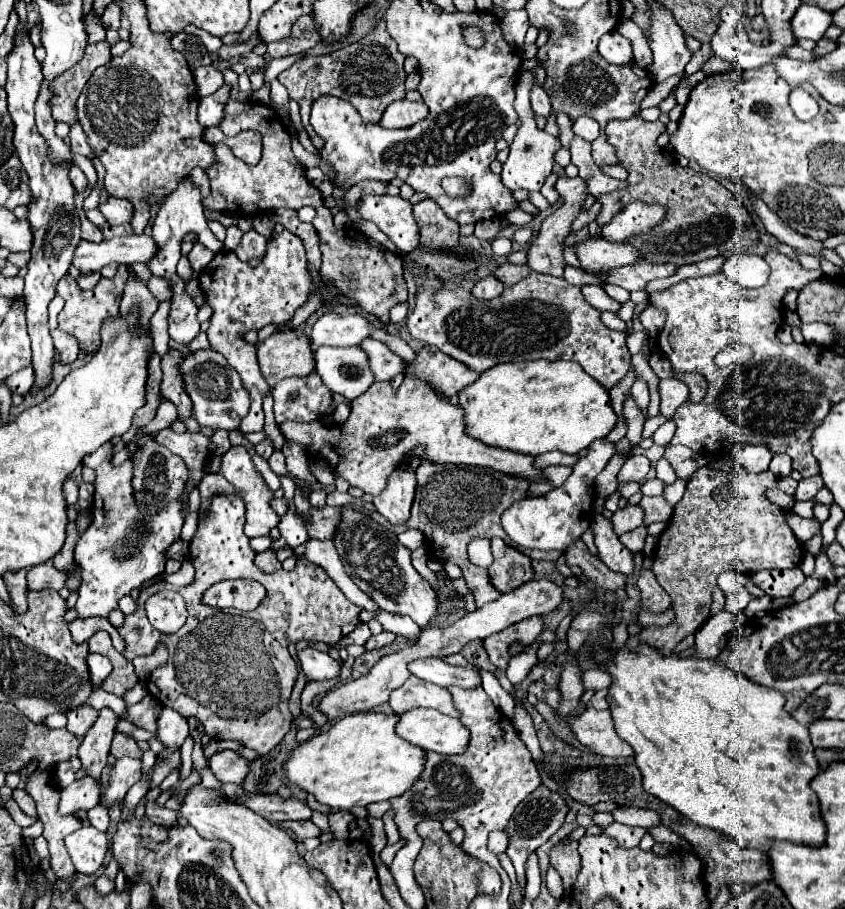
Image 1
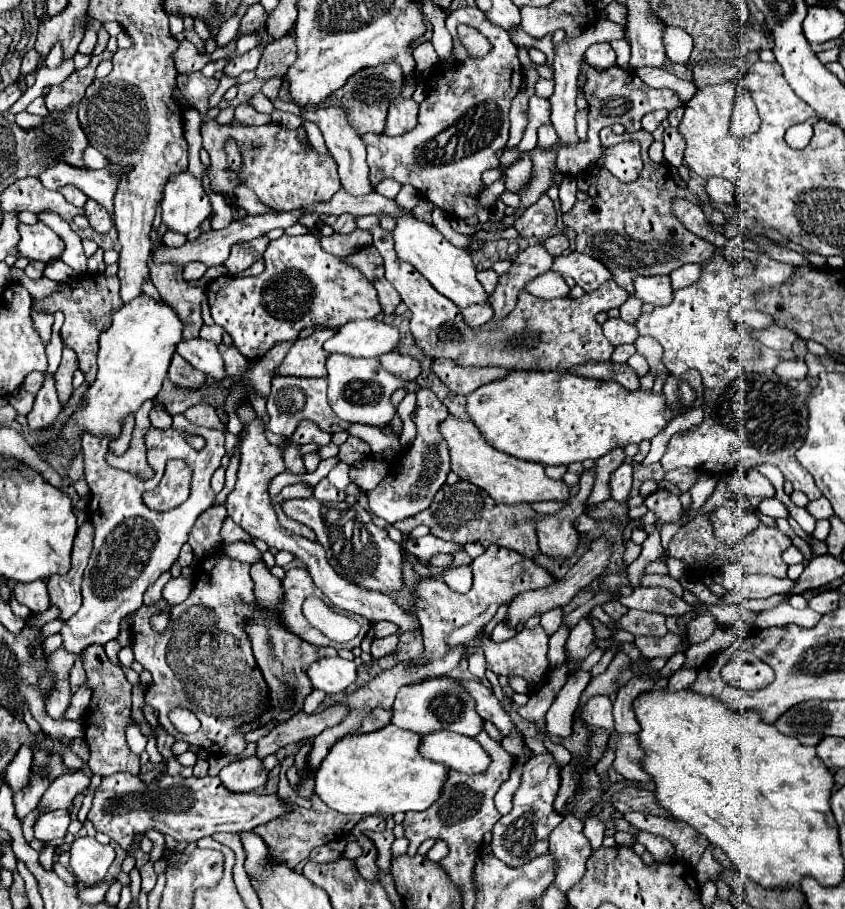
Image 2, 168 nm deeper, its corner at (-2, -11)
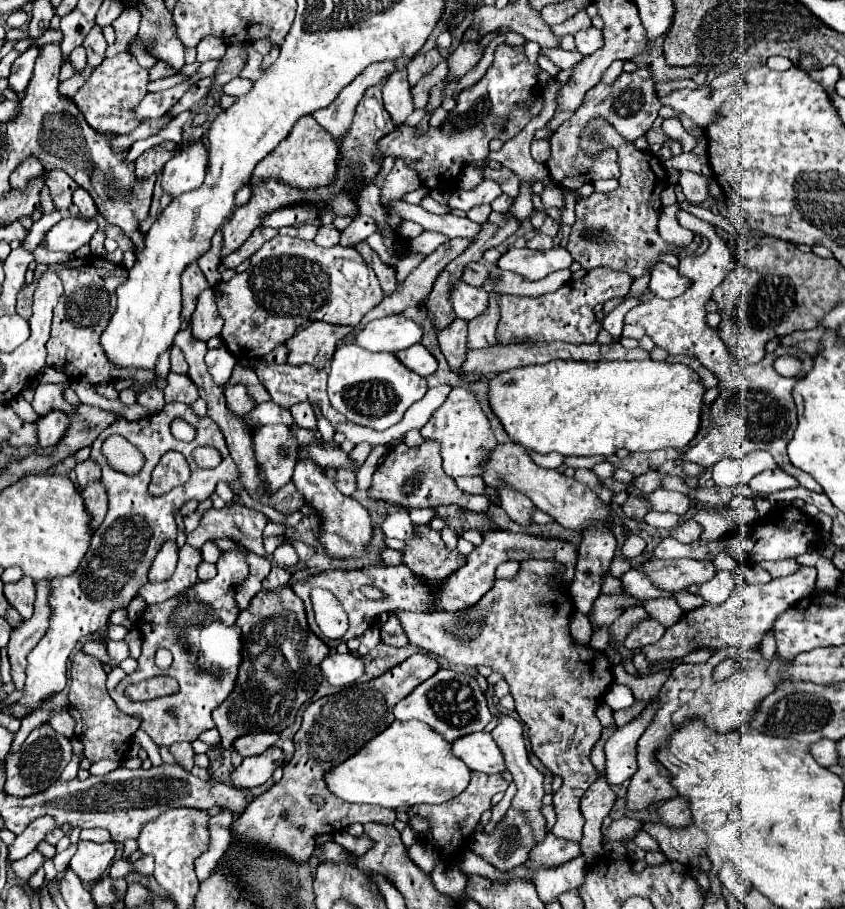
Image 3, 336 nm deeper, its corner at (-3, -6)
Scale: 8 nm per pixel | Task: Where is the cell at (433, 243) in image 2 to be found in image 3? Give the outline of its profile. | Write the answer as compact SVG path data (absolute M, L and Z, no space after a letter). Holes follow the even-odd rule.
M458 280L452 290L452 304L454 304L456 318L470 322L470 320L478 318L480 314L484 314L486 306L488 306L488 294L480 288L468 286L462 280Z

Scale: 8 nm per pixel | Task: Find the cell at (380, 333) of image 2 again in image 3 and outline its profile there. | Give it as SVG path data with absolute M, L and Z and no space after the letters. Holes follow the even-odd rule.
M386 316L372 320L362 332L354 334L356 344L370 352L400 352L420 342L422 328L400 316Z

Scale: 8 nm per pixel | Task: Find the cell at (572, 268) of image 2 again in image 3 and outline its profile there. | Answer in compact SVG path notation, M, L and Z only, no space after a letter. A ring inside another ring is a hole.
M510 248L498 260L500 270L516 272L518 276L530 282L540 280L556 270L570 268L570 264L572 264L572 256L564 248L548 250L548 252L538 252L538 250L528 250L528 248L520 248L520 250Z

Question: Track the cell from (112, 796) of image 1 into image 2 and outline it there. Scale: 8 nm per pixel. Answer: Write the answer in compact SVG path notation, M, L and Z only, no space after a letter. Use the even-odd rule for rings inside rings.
M113 773L103 777L101 785L95 791L93 807L89 811L89 819L95 829L109 835L117 841L126 852L132 852L136 867L140 868L149 861L140 846L133 849L135 833L145 833L149 827L169 833L177 843L193 843L201 837L215 833L241 833L251 831L259 825L265 825L273 819L287 815L291 807L279 795L255 795L255 793L231 793L223 787L219 777L171 777L165 775L159 783L151 785L141 783L139 777L129 773Z

